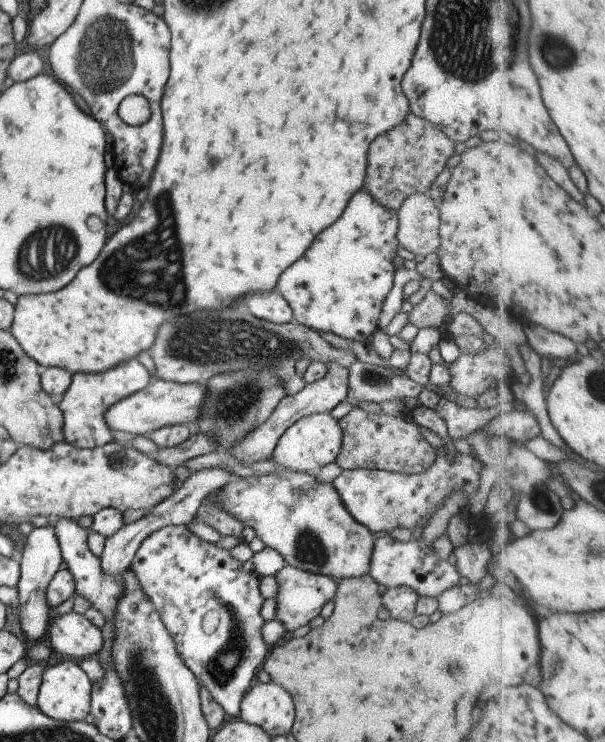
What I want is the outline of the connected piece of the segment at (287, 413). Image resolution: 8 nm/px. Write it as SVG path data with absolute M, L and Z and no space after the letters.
M328 363L327 374L320 381L315 381L307 385L303 392L294 395L287 395L278 407L271 413L263 424L251 431L242 441L226 449L233 456L242 461L262 461L273 457L274 450L291 425L298 423L303 417L317 413L330 413L340 402L348 400L349 392L349 368L339 363Z

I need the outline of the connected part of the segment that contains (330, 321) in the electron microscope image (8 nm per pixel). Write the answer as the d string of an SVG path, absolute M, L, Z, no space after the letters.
M360 190L344 214L316 236L310 250L282 272L275 289L292 308L294 322L369 343L378 329L382 304L394 285L396 267L392 261L396 249L401 248L396 238L398 224L397 212L388 211Z

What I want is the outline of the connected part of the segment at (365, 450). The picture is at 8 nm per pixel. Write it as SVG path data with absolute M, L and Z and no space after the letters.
M354 406L353 410L339 420L343 444L335 461L342 469L369 469L412 475L426 471L437 460L436 450L422 436L422 428L412 414L398 418L378 412L370 414Z

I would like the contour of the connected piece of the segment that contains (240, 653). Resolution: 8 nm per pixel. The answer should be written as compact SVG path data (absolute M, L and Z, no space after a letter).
M169 525L142 542L130 570L162 618L183 664L207 688L227 718L234 720L240 715L242 698L254 684L256 672L262 668L272 648L265 644L260 634L265 622L261 605L266 599L262 597L260 577L253 570L252 562L241 563L230 555L230 551L199 540L187 530L187 526Z

